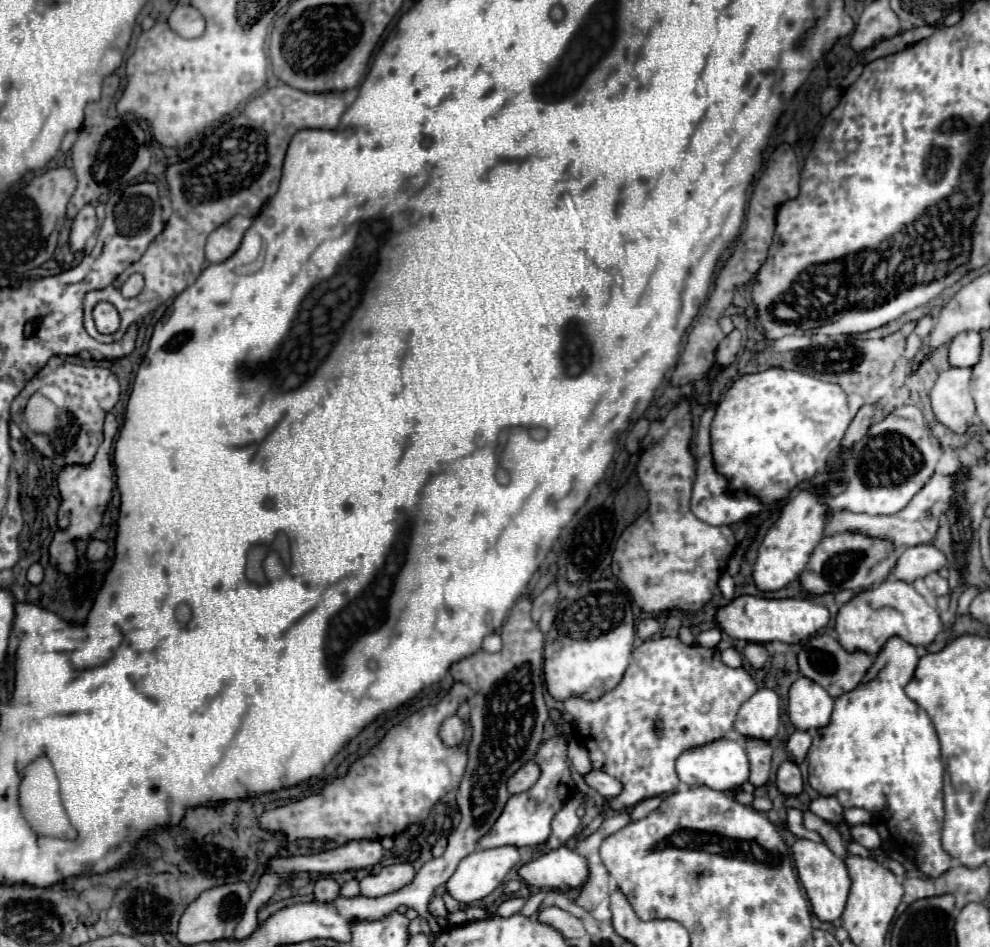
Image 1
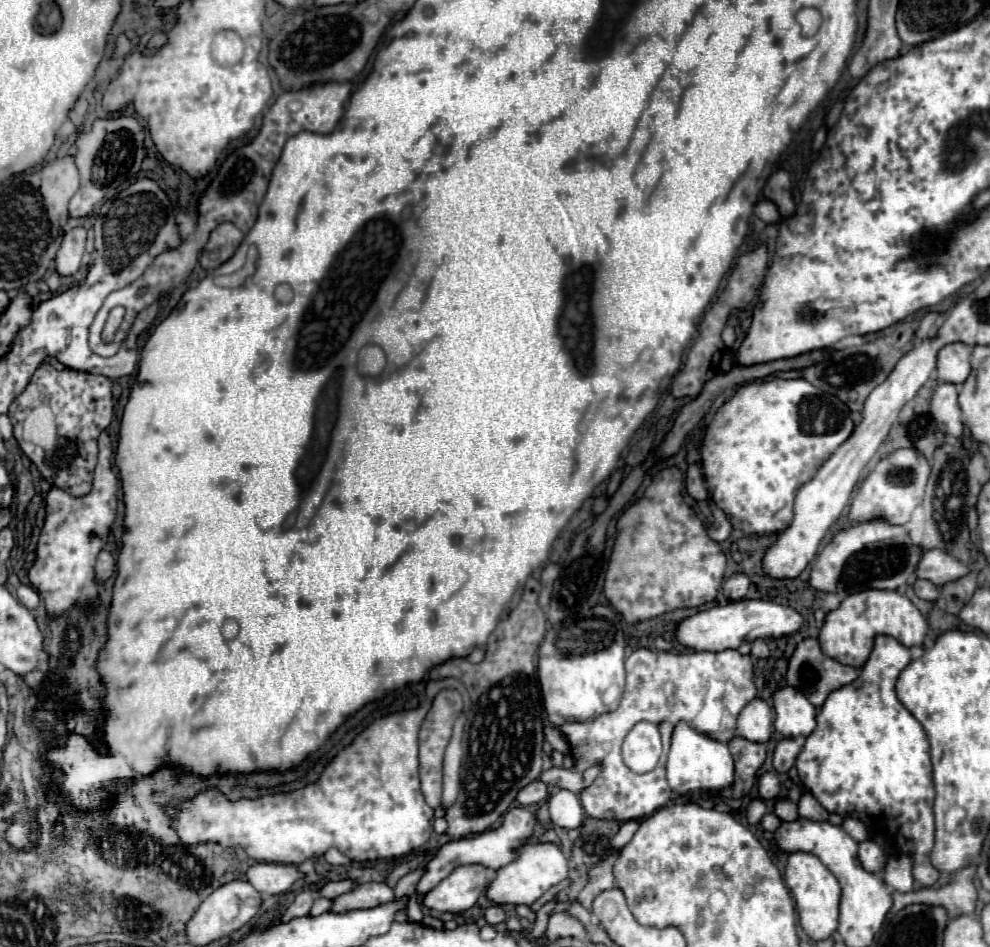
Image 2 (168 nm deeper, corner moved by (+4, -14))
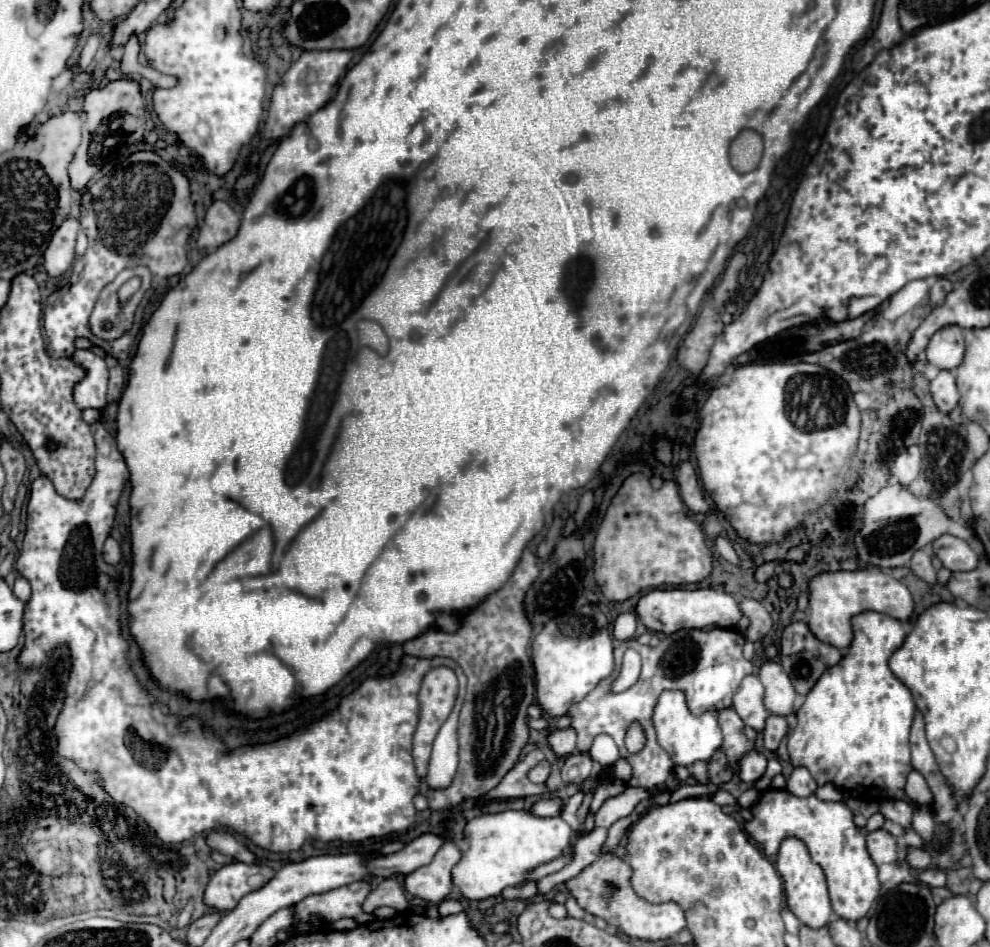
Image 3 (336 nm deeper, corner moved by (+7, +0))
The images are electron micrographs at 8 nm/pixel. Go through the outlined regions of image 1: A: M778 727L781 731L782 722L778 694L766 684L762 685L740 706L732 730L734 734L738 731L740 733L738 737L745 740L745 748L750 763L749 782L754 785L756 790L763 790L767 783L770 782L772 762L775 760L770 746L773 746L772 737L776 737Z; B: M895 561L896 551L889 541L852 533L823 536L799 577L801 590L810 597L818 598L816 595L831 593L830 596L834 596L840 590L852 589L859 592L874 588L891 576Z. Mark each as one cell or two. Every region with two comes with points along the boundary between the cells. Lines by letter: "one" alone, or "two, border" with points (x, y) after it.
A: two, border (744, 739), (750, 737), (766, 740), (771, 743)
B: one

